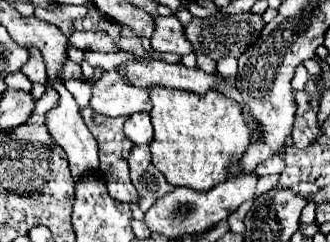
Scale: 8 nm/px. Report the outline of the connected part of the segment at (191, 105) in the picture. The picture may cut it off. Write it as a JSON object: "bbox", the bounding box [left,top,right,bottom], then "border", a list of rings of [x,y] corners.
{"bbox":[149,86,253,190],"border":[[[149,86],[149,98],[151,98],[151,122],[154,129],[153,140],[151,140],[152,162],[167,178],[167,182],[175,186],[189,186],[195,190],[209,190],[215,184],[223,182],[231,172],[237,172],[237,162],[241,160],[249,144],[253,142],[253,131],[247,126],[243,118],[241,106],[217,92],[209,90],[207,94],[199,96],[189,90],[175,90],[165,86]]]}

